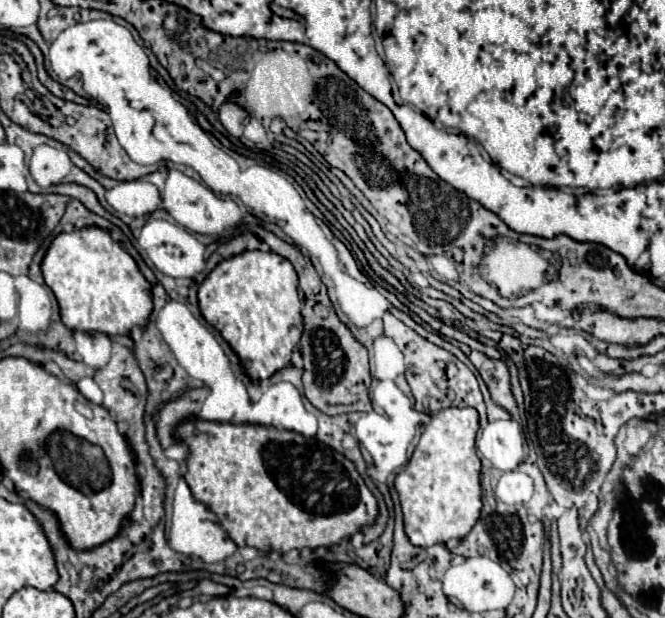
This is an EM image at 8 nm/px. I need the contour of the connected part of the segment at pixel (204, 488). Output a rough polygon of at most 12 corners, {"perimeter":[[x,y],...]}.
{"perimeter":[[183,421],[185,481],[239,547],[373,525],[355,465],[265,425]]}

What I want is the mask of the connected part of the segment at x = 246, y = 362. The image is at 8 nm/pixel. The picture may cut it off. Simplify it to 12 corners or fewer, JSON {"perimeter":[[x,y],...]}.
{"perimeter":[[223,259],[199,287],[207,323],[251,379],[291,363],[303,317],[293,265]]}

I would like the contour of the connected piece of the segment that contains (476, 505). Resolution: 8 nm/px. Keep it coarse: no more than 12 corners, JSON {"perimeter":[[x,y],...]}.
{"perimeter":[[479,413],[431,417],[395,489],[417,547],[481,515]]}

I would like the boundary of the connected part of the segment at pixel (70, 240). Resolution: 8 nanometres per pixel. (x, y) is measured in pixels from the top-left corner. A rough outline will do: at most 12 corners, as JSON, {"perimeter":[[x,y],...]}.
{"perimeter":[[101,227],[41,259],[71,331],[129,335],[151,285]]}

